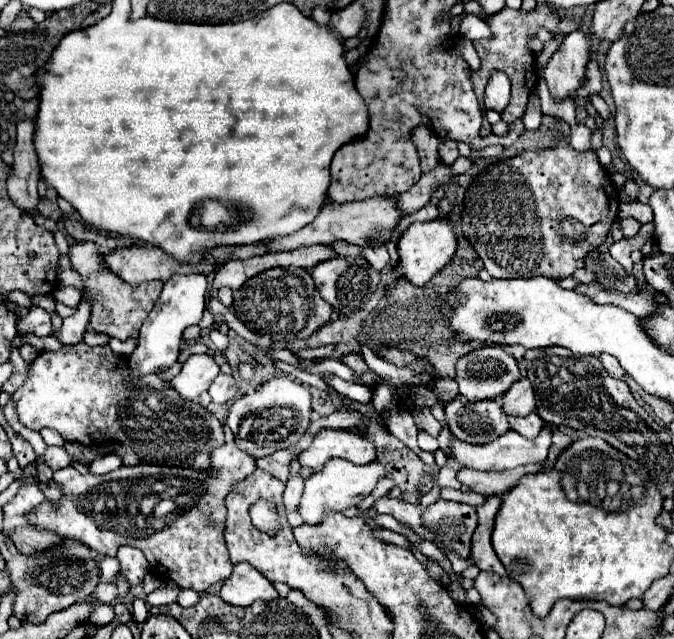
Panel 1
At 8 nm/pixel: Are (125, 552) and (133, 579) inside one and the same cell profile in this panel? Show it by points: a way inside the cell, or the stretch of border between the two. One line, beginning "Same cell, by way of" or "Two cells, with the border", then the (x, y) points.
Same cell, by way of (133, 574)

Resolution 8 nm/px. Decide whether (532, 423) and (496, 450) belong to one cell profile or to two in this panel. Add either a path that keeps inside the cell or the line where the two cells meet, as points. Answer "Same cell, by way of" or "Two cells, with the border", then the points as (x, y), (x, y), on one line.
Two cells, with the border (511, 429), (524, 436), (524, 438), (528, 438), (528, 440), (535, 440), (540, 435), (540, 432), (543, 432), (546, 424)

